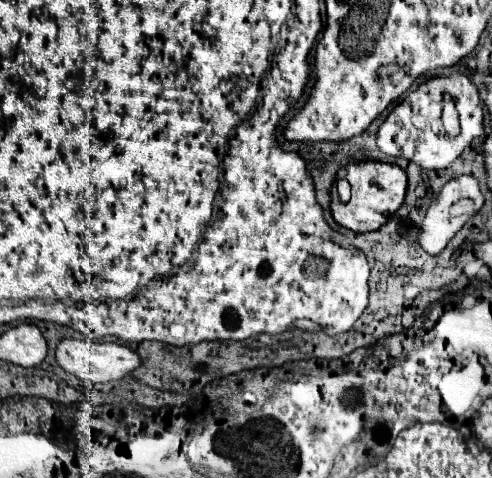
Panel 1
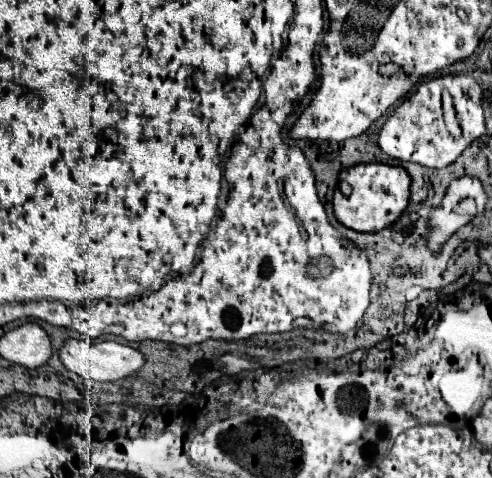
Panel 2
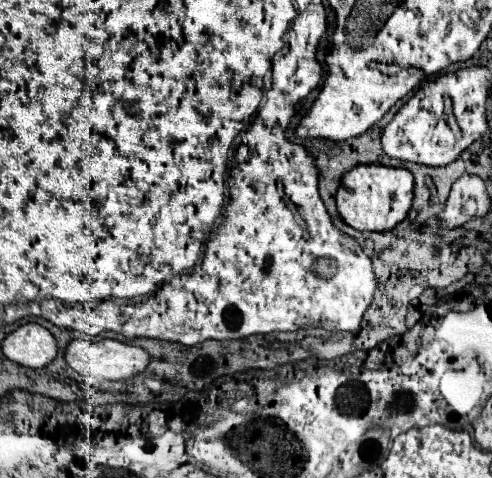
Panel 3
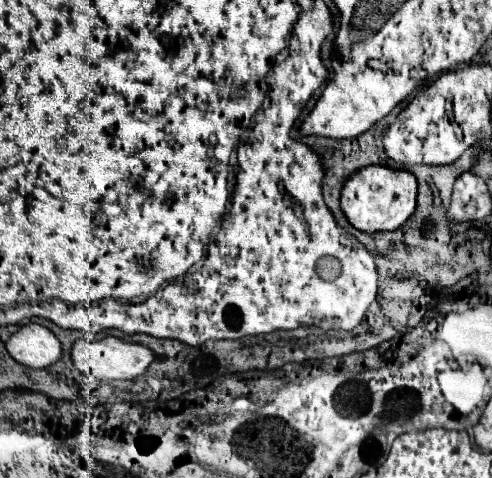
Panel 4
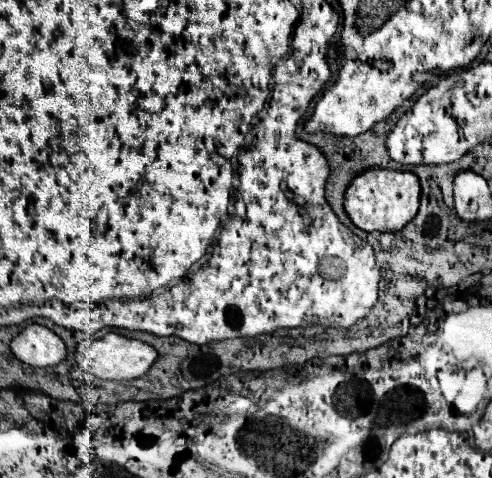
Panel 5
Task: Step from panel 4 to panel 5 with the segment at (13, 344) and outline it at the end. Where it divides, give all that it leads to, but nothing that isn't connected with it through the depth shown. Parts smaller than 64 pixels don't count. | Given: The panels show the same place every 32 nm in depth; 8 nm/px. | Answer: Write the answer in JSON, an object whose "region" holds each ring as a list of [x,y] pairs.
{"region":[[[28,324],[18,336],[10,342],[12,354],[34,368],[56,366],[66,358],[64,342],[46,326]]]}

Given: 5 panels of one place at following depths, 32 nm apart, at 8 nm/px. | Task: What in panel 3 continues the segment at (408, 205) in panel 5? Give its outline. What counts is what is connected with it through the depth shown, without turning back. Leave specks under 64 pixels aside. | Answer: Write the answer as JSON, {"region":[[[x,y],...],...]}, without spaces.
{"region":[[[382,164],[370,166],[356,166],[354,170],[342,176],[342,184],[348,188],[340,188],[336,194],[336,208],[340,218],[360,232],[382,232],[394,228],[404,216],[410,212],[412,206],[412,190],[414,180],[412,174],[404,168],[390,168]]]}

